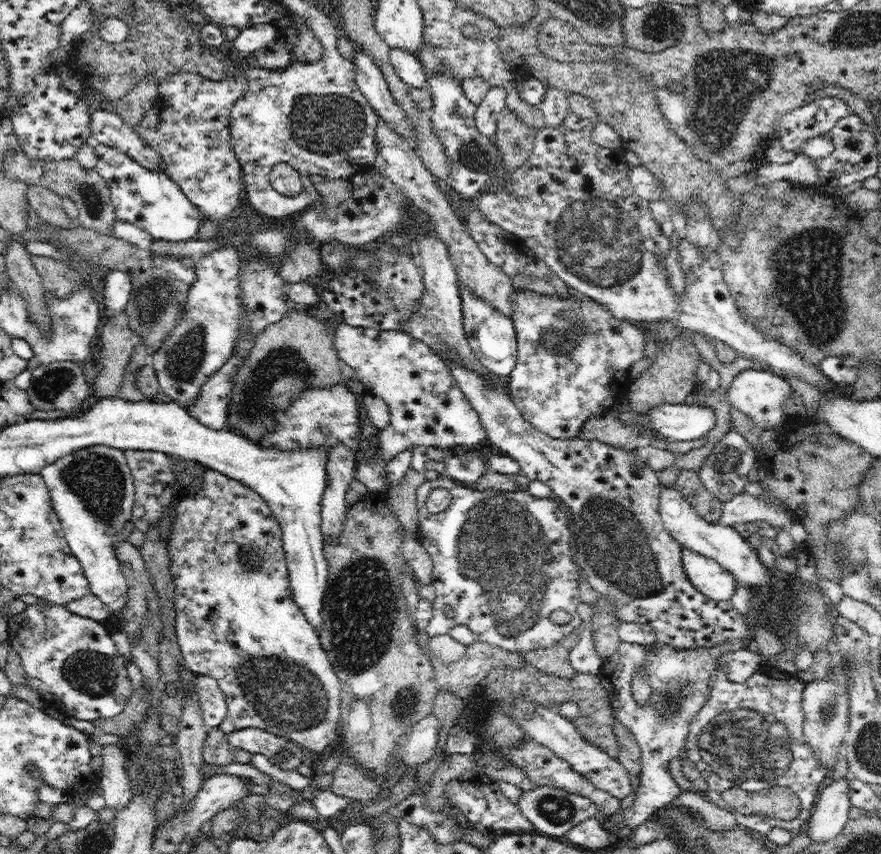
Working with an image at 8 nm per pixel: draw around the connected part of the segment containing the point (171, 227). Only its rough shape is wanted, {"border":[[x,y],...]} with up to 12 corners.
{"border":[[94,143],[115,218],[197,238],[200,211],[164,171]]}

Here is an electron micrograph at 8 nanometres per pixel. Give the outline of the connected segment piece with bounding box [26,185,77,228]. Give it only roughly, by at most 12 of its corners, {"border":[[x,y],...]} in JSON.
{"border":[[27,185],[29,206],[54,227],[76,227],[62,197],[41,185]]}

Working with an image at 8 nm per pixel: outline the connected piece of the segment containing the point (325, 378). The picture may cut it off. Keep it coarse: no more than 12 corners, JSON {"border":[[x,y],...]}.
{"border":[[292,306],[236,372],[228,422],[260,442],[305,388],[343,382],[335,338]]}

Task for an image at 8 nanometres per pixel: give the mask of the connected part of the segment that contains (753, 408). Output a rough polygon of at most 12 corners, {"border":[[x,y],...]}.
{"border":[[744,370],[727,390],[732,407],[781,432],[790,385],[770,371]]}

